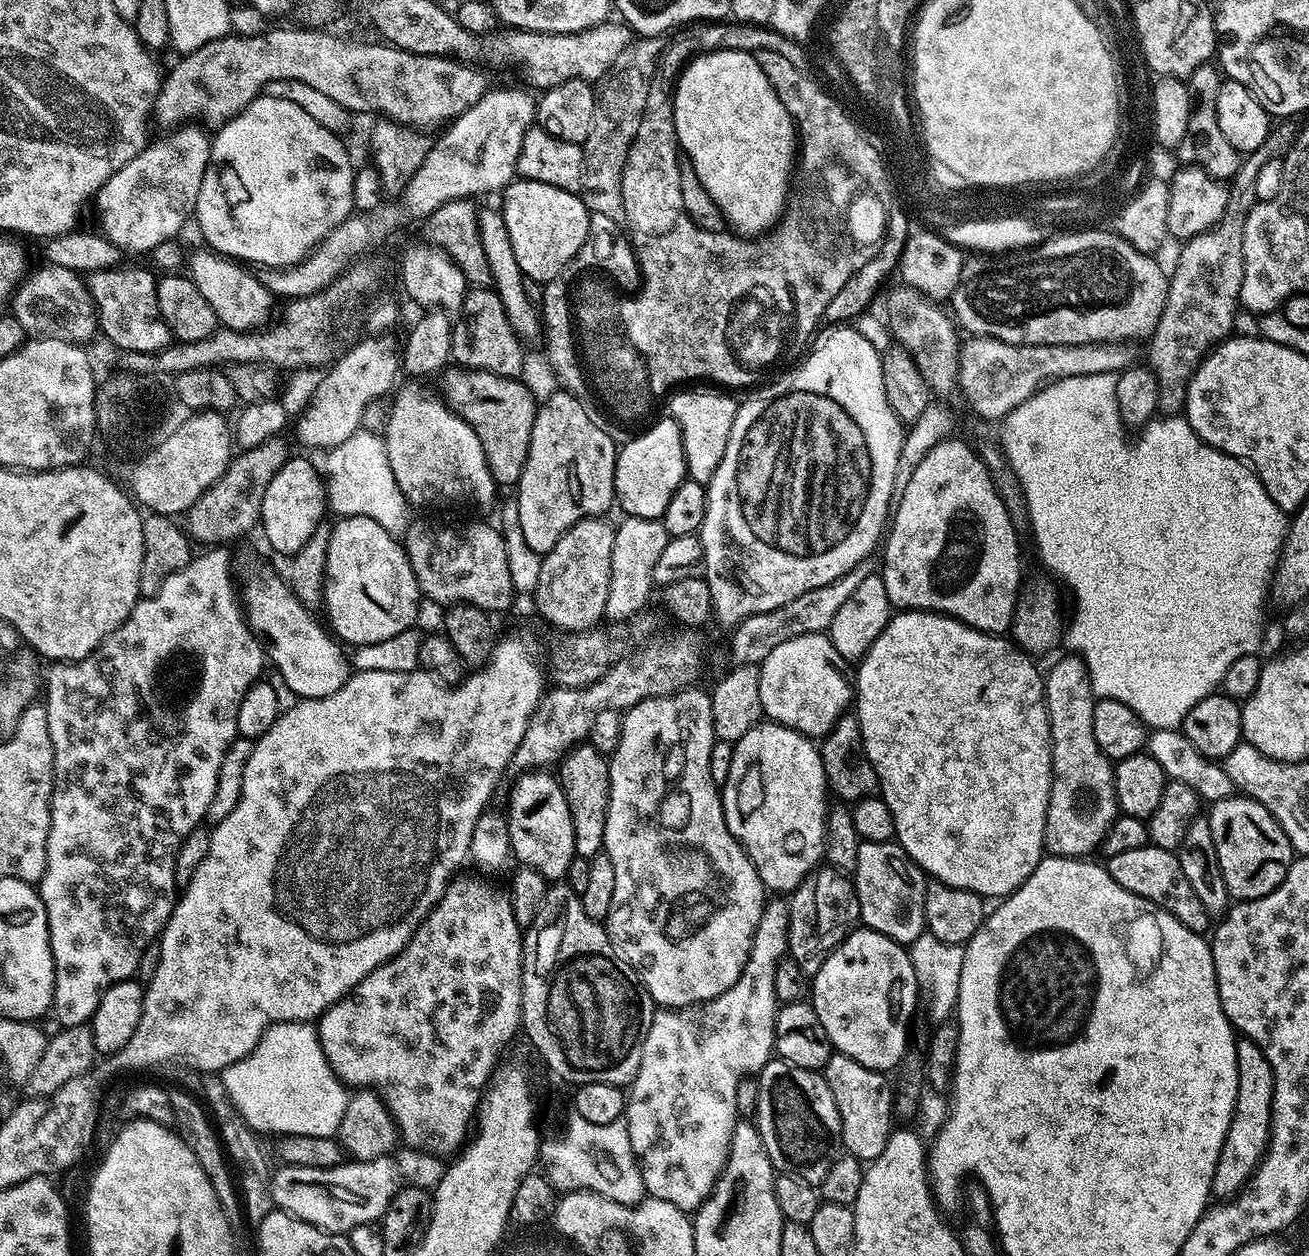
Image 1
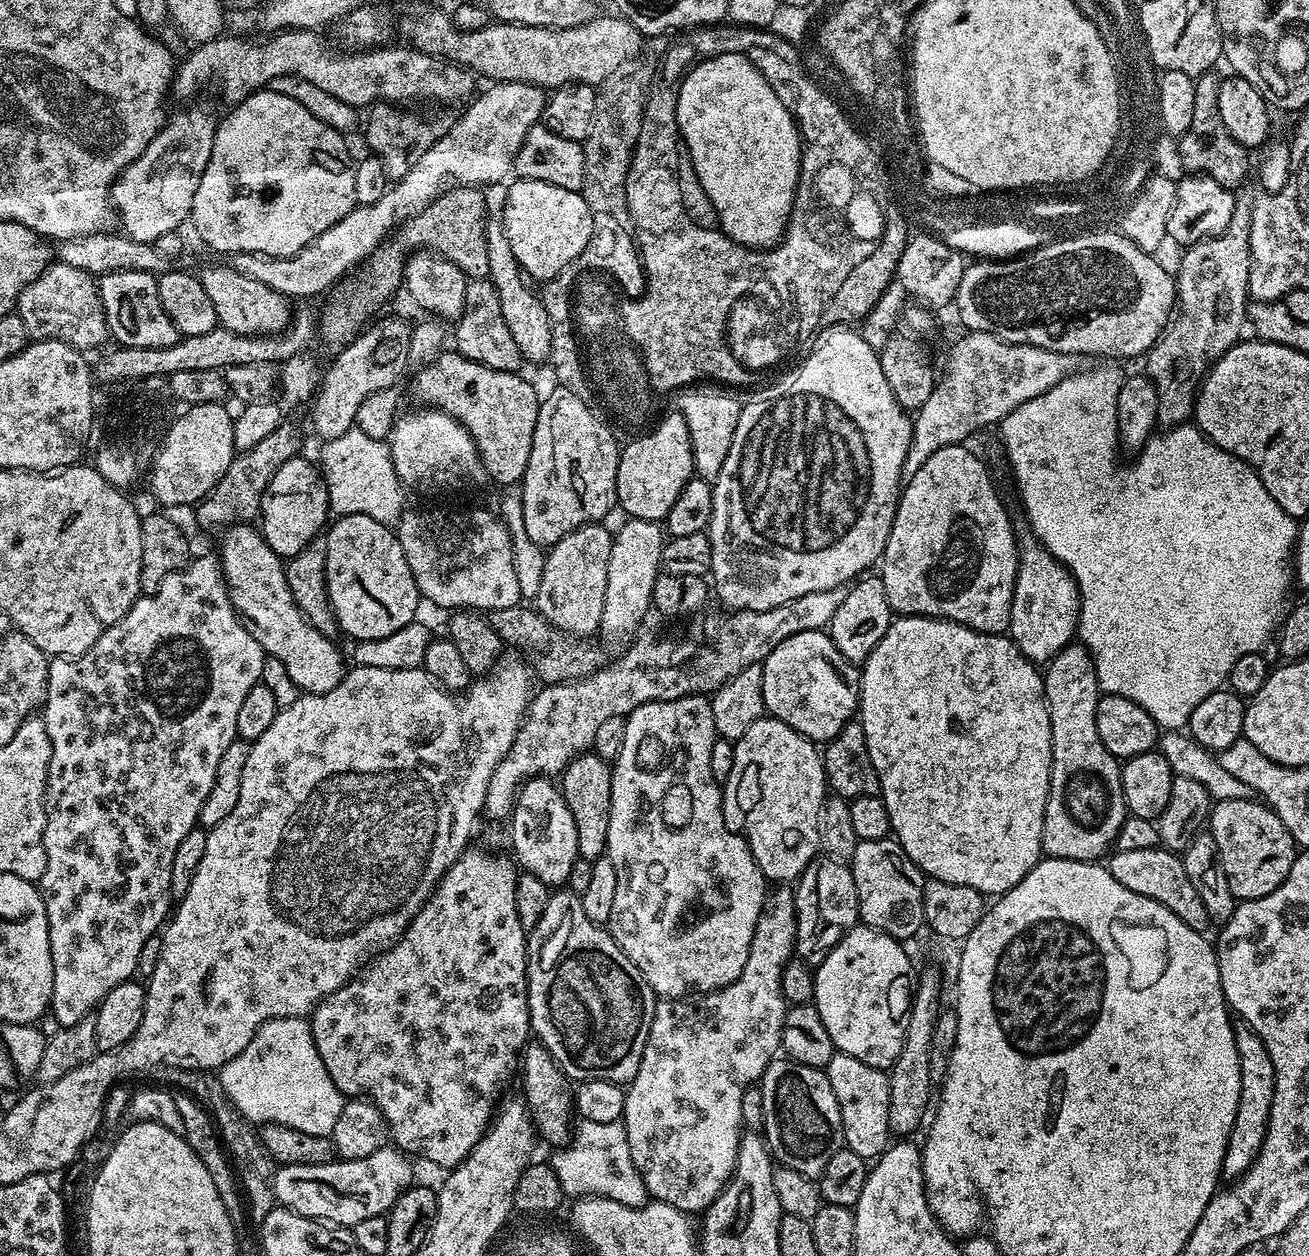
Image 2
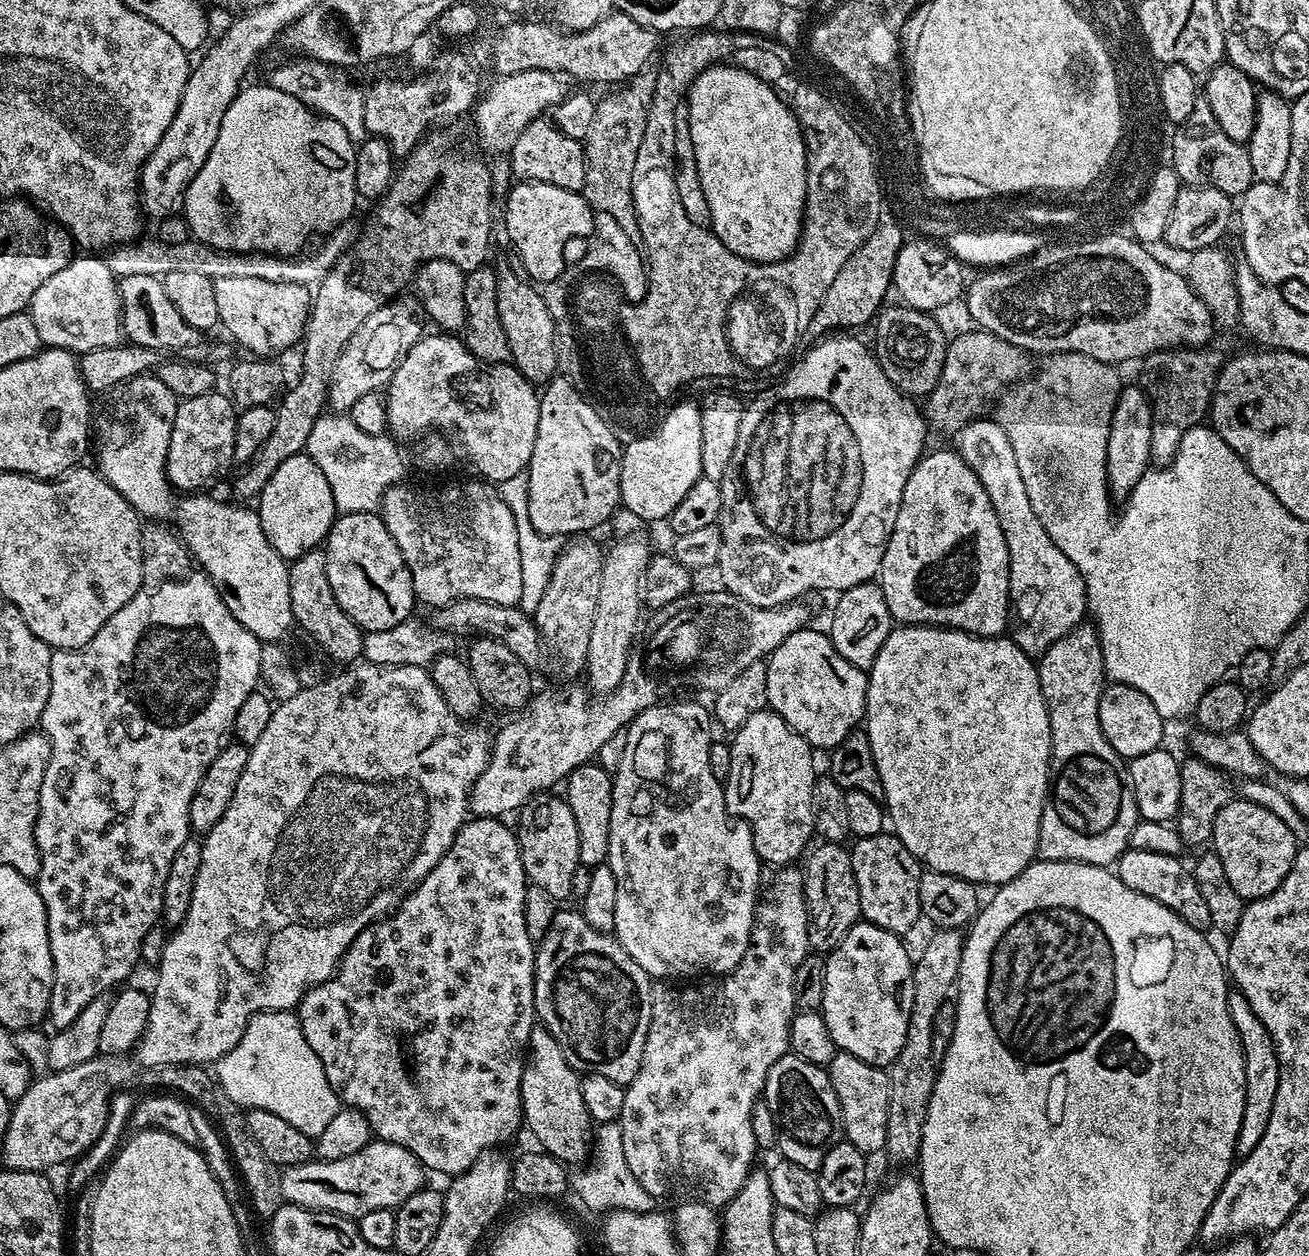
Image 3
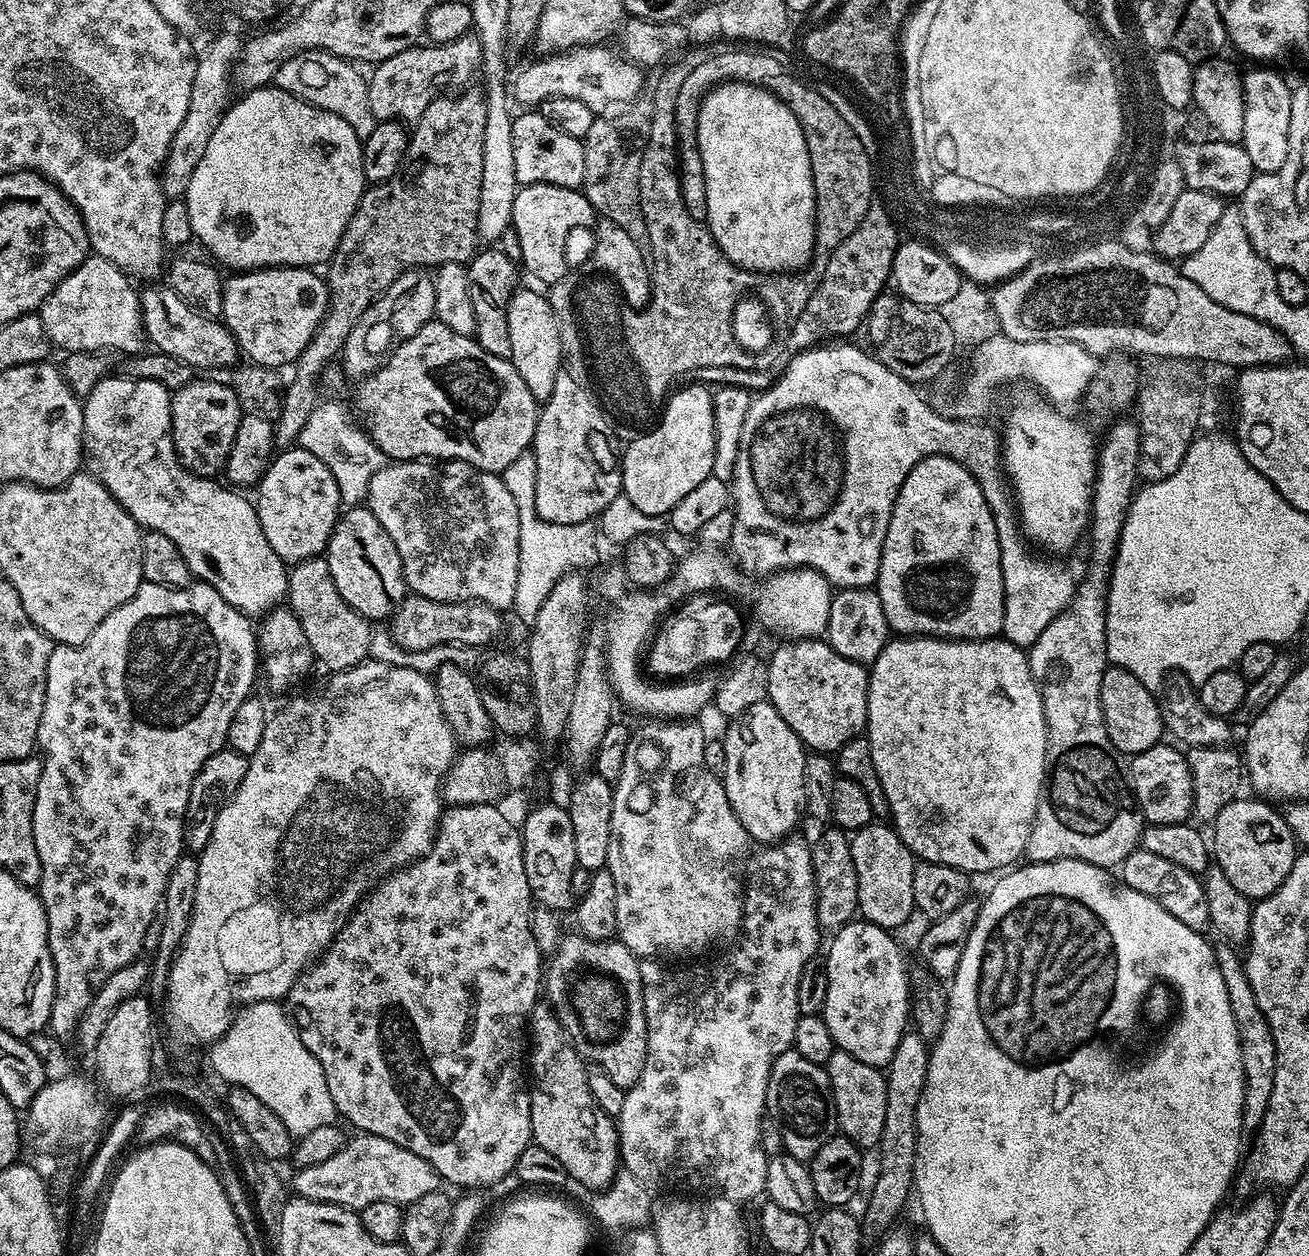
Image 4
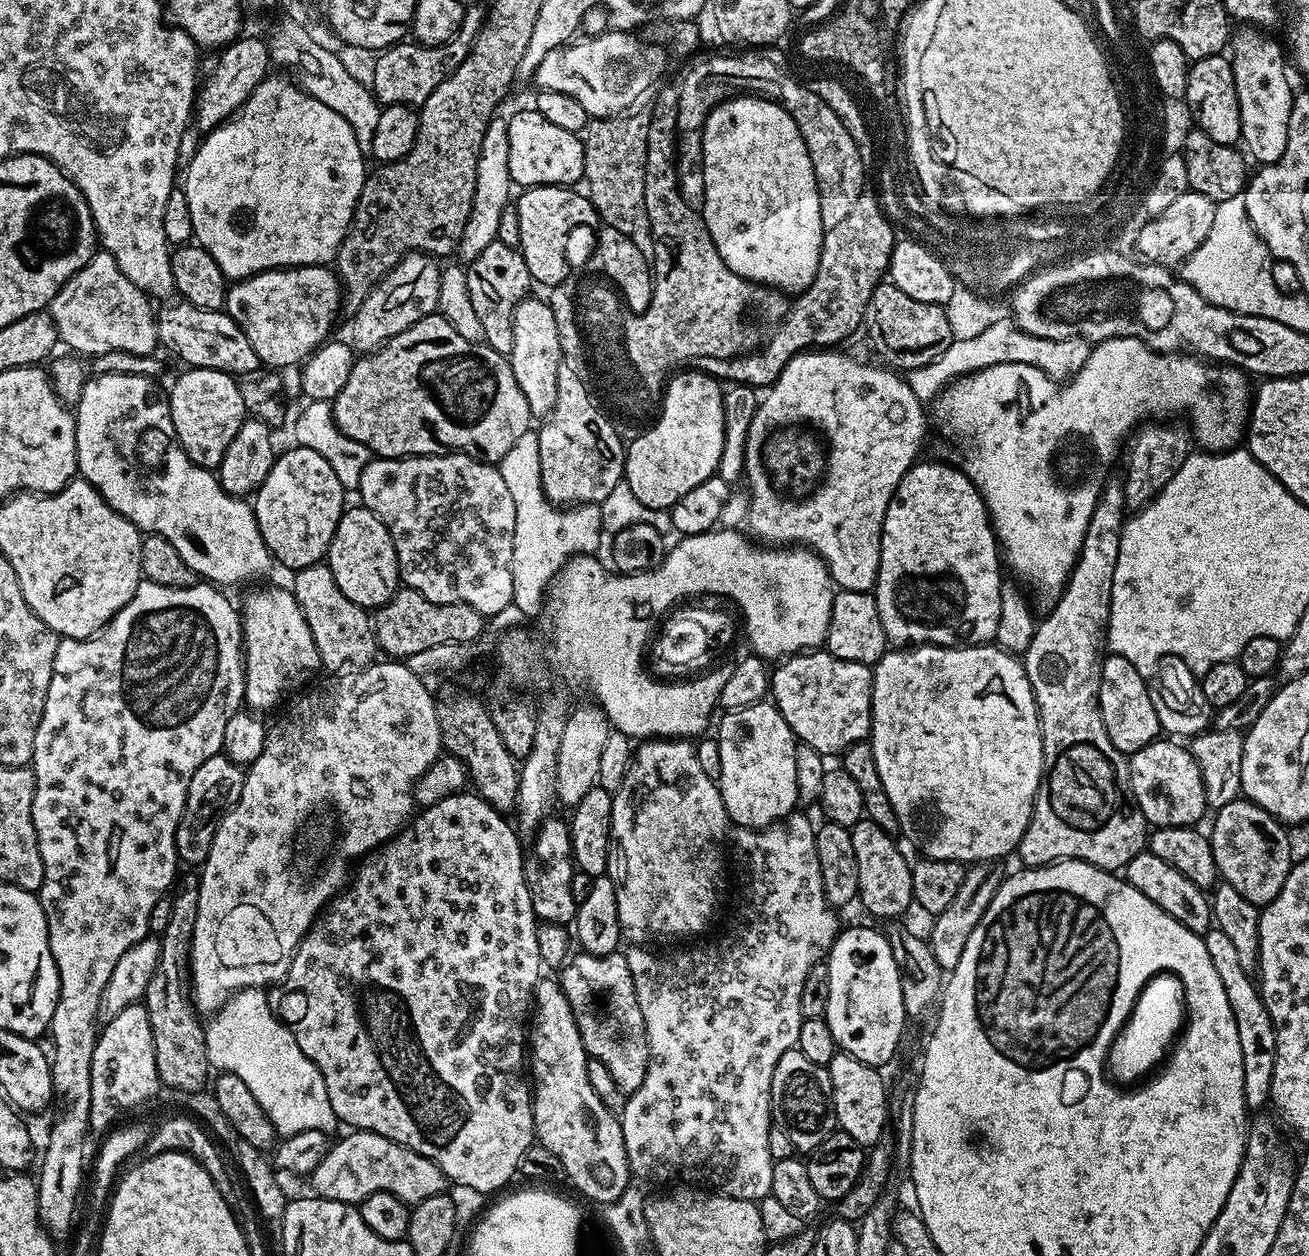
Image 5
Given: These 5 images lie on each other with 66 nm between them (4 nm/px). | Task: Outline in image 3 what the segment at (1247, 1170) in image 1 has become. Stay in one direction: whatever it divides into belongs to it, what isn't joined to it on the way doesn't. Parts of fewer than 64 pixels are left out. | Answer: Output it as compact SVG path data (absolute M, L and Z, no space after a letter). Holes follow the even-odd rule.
M1232 990L1228 993L1228 1013L1234 1022L1234 1030L1242 1046L1242 1058L1246 1070L1246 1090L1244 1091L1244 1105L1242 1106L1242 1126L1238 1126L1236 1139L1236 1155L1243 1158L1262 1142L1262 1134L1266 1134L1266 1122L1270 1122L1270 1114L1274 1110L1274 1098L1278 1094L1280 1081L1280 1063L1274 1042L1258 1019L1258 1014L1250 1010L1250 1002L1241 992Z

